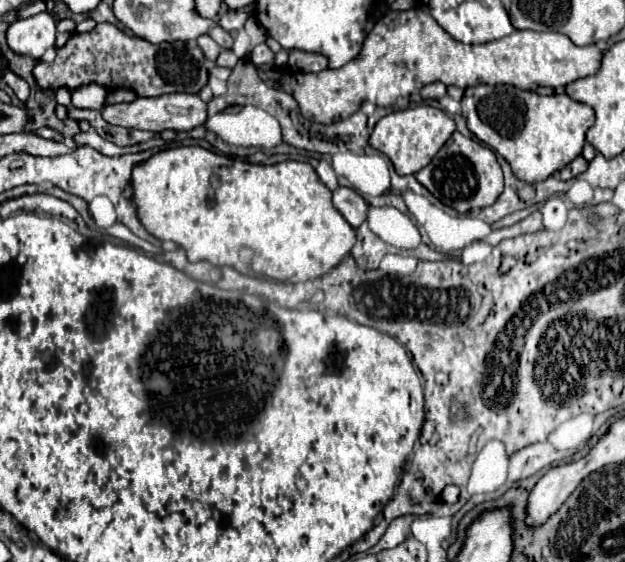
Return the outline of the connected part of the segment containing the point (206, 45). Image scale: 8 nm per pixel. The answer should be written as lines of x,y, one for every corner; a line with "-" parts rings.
202,35
200,39
198,39
198,47
204,51
204,57
208,59
208,61
216,61
216,57
218,57
218,53
220,53
220,45
216,45
216,41
212,41
208,35

